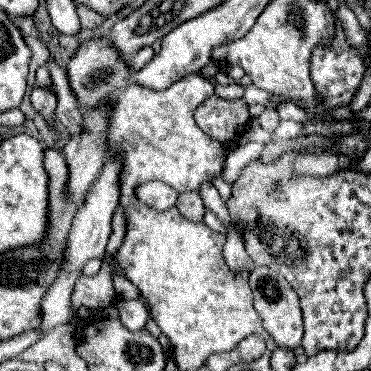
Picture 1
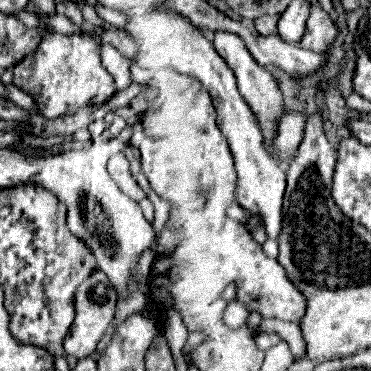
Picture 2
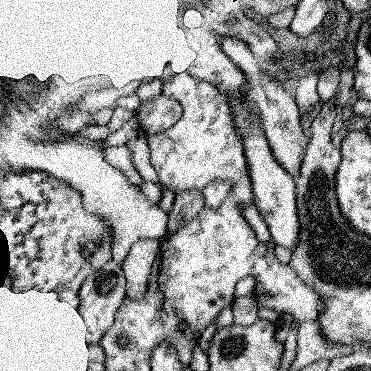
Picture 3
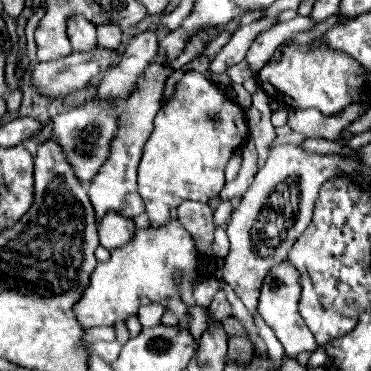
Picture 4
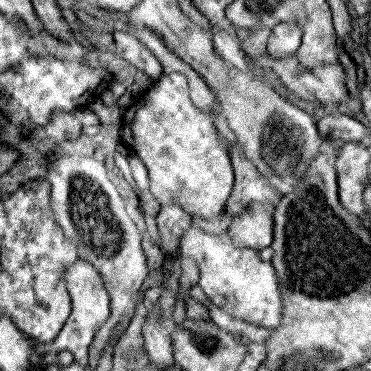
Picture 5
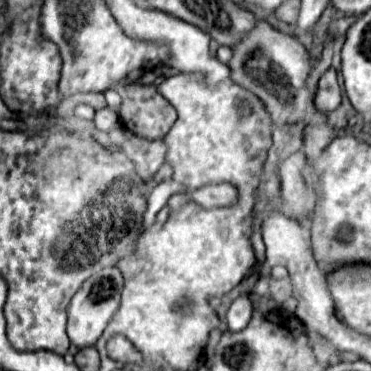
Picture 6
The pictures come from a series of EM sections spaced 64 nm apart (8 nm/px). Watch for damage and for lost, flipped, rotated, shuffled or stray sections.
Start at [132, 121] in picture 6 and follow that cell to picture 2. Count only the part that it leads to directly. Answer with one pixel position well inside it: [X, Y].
[161, 124]

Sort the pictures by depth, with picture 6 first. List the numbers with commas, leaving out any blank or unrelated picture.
6, 1, 3, 2, 4, 5

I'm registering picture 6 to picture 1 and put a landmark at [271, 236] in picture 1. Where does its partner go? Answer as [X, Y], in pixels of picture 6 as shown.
[99, 236]

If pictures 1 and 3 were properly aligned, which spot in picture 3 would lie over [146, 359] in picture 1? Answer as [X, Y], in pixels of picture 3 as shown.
[231, 354]

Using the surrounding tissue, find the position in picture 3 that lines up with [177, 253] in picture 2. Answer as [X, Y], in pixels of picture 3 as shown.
[181, 243]

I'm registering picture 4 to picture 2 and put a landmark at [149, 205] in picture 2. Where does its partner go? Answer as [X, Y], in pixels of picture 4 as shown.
[223, 199]

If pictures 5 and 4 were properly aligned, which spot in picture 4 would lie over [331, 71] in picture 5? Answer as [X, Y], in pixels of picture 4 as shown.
[39, 71]

